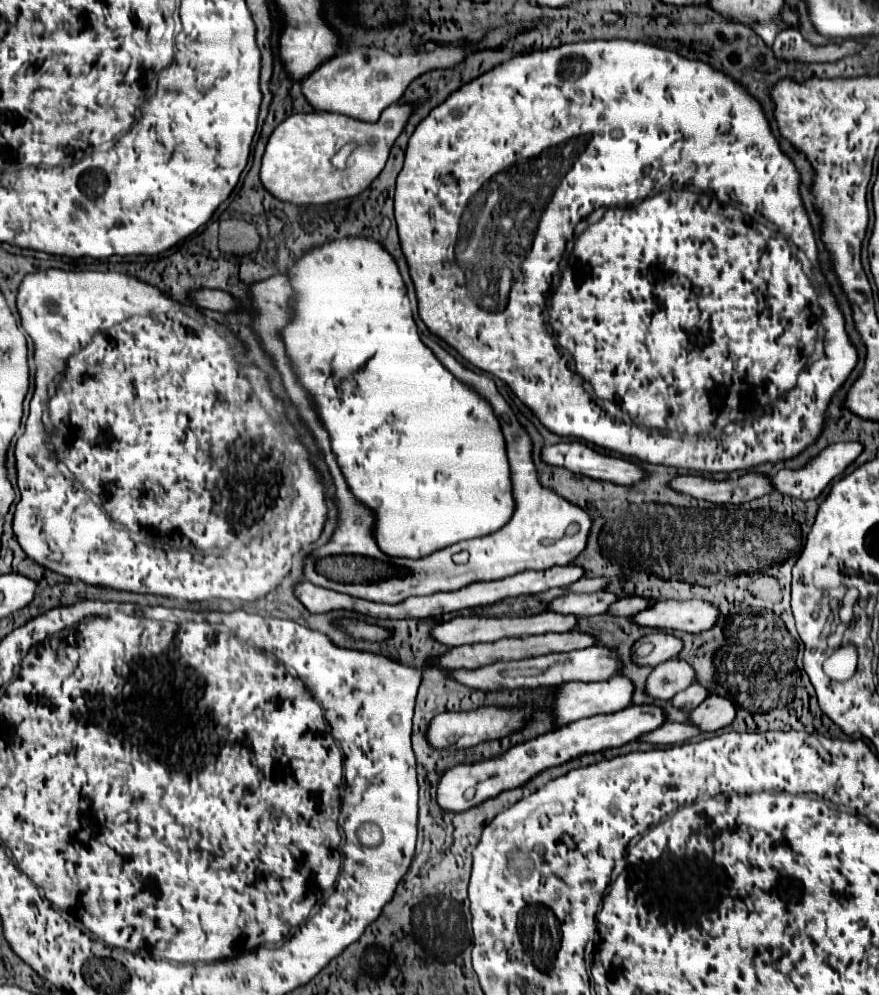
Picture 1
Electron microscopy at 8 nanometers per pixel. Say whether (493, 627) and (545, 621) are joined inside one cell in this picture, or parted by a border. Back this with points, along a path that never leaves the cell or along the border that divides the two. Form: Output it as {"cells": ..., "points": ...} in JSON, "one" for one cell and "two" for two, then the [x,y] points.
{"cells":"one","points":[[519,627]]}

